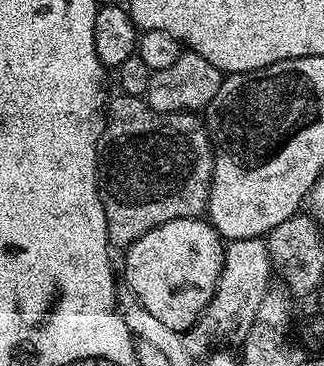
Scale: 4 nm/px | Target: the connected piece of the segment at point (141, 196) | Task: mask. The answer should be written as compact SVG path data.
M115 94L108 103L106 128L102 130L102 141L98 144L98 196L104 205L108 237L115 248L125 249L135 243L144 233L156 229L173 219L197 219L206 210L206 202L210 200L210 183L214 179L214 147L210 144L210 134L201 114L193 111L177 111L176 113L160 113L146 104L145 98L136 95Z

